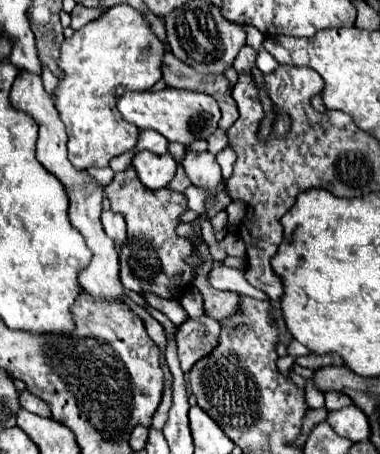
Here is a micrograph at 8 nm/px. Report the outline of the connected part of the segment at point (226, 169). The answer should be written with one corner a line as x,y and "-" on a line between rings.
224,149
222,153
216,155
216,161
218,165
222,167
222,179
228,179
232,174
232,167
234,167
234,161
236,161
236,153
232,153
232,149

